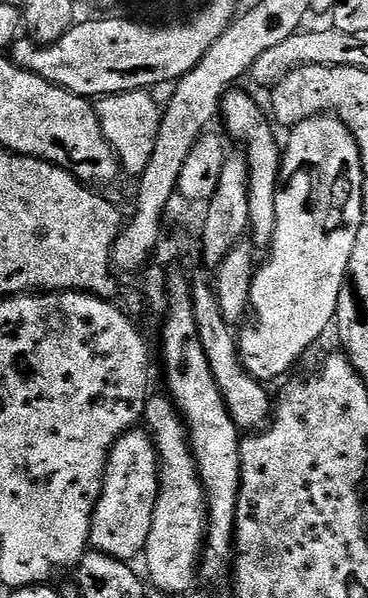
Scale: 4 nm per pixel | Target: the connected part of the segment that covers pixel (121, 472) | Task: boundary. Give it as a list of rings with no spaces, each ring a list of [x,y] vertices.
[[[134,429],[120,435],[109,451],[101,496],[93,510],[89,541],[92,550],[116,559],[133,561],[140,556],[151,533],[151,517],[155,517],[155,501],[159,493],[157,447],[153,436],[145,429]]]

